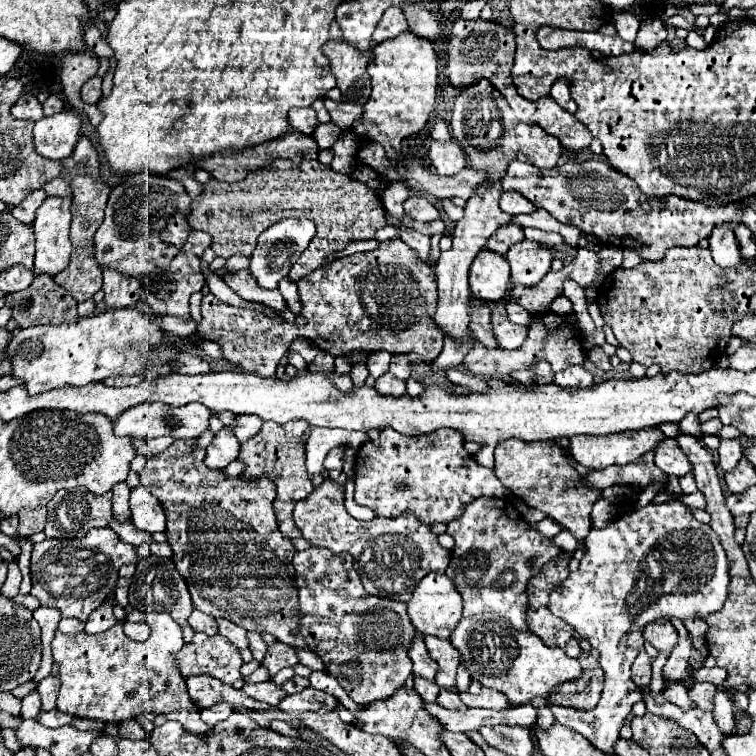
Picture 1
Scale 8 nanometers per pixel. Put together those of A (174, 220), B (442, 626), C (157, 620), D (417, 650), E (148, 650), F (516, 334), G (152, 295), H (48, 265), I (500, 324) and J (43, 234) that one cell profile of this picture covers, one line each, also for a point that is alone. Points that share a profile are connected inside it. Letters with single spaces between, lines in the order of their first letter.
A
B
C E
D
F I
G
H J

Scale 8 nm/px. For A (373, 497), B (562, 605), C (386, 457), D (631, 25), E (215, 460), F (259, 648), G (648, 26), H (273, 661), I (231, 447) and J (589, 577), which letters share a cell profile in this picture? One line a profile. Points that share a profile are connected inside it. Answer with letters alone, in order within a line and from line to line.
A C
B J
D
E I
F
G
H

